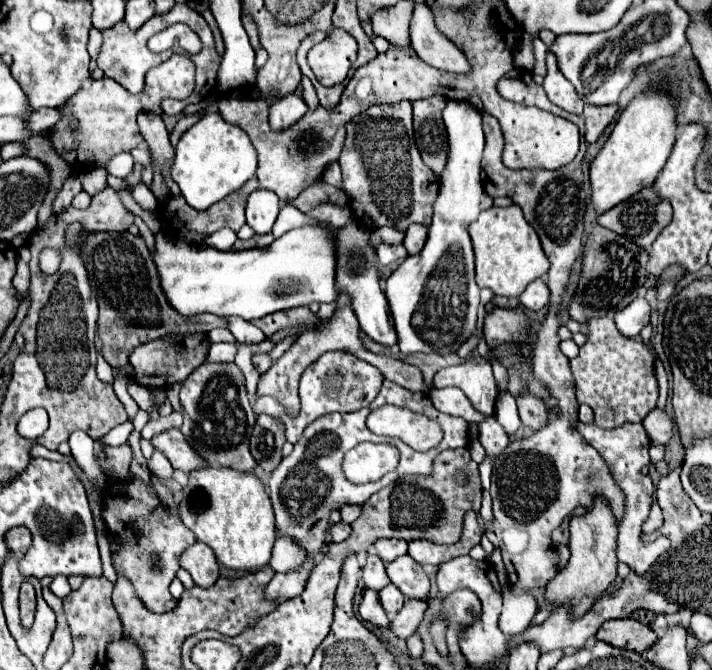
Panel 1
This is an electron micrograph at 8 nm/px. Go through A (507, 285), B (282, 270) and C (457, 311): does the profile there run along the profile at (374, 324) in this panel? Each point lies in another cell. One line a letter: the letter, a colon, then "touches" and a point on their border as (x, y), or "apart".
A: apart
B: touches (336, 259)
C: touches (391, 317)

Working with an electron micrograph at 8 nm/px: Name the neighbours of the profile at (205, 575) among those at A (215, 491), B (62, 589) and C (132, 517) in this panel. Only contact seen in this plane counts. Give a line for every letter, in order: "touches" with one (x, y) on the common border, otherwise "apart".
A: touches (211, 549)
B: apart
C: touches (183, 551)

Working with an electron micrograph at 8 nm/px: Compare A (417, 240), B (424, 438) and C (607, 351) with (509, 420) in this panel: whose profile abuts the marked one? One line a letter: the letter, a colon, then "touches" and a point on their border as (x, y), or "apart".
A: apart
B: apart
C: apart

